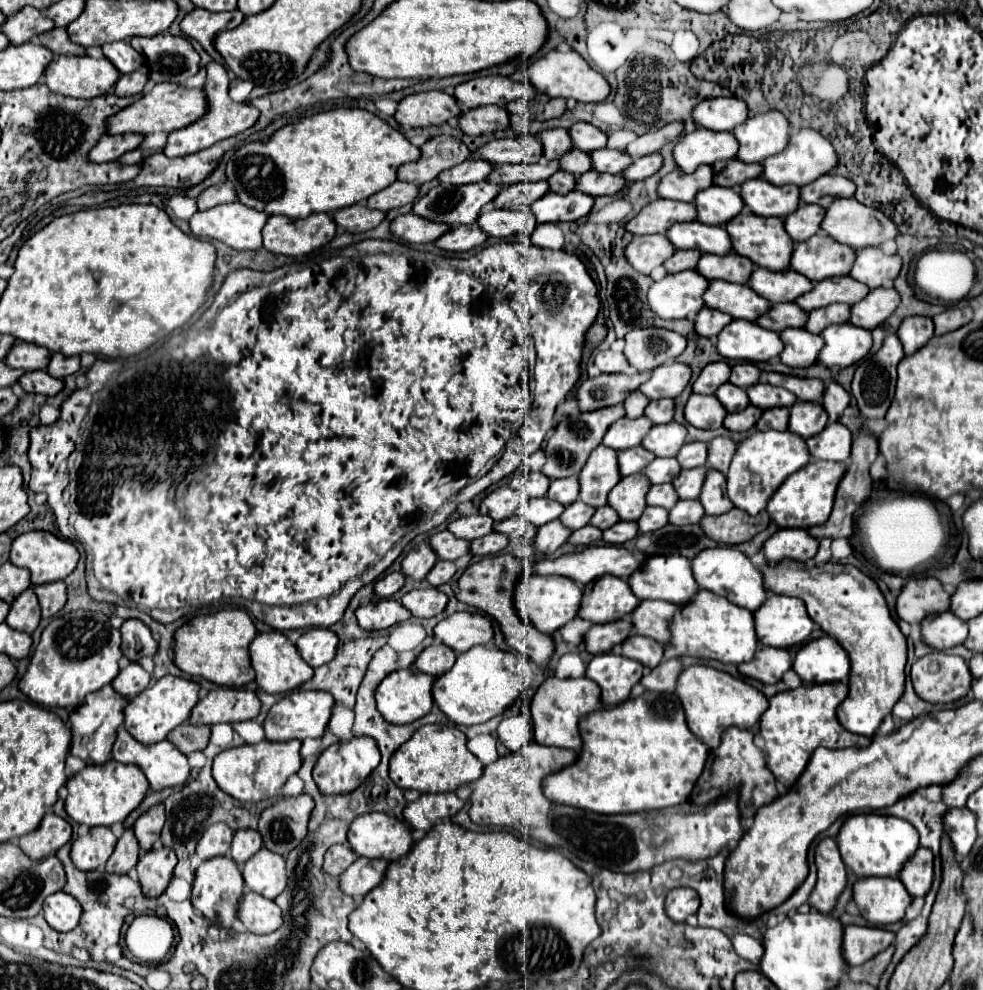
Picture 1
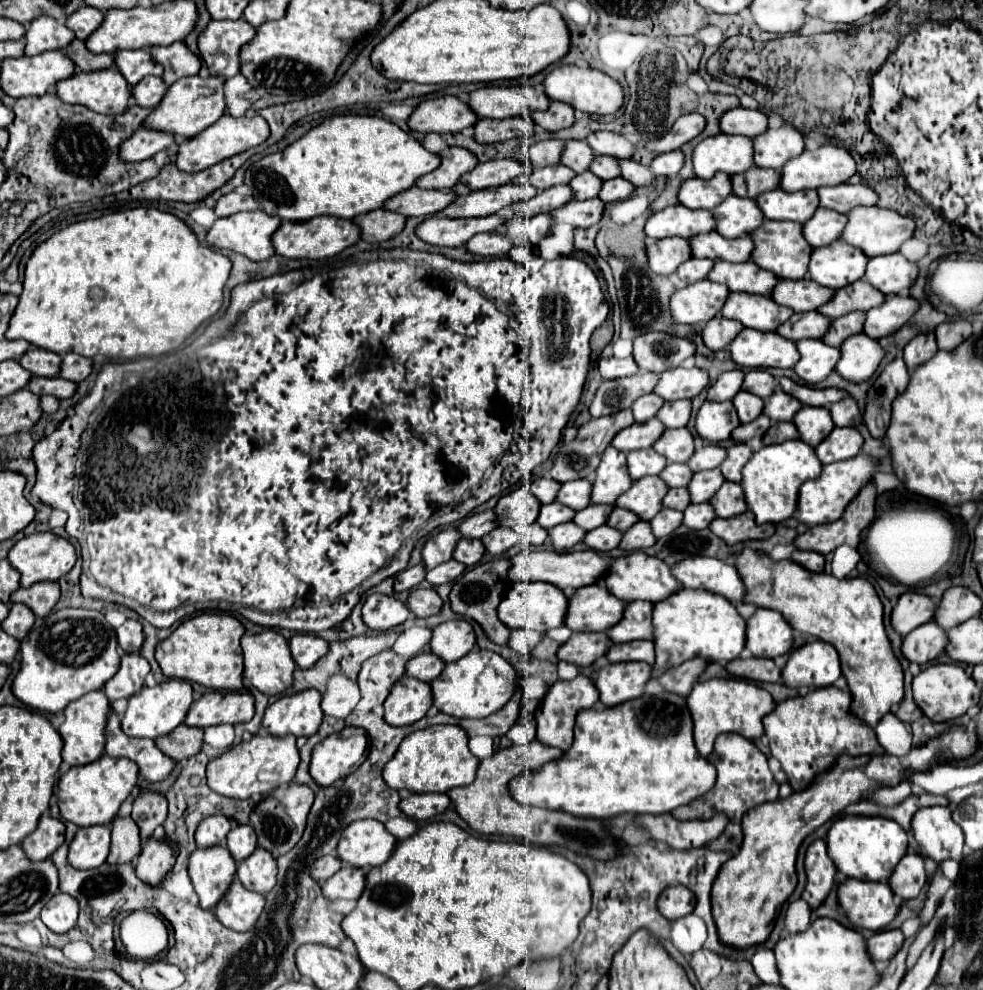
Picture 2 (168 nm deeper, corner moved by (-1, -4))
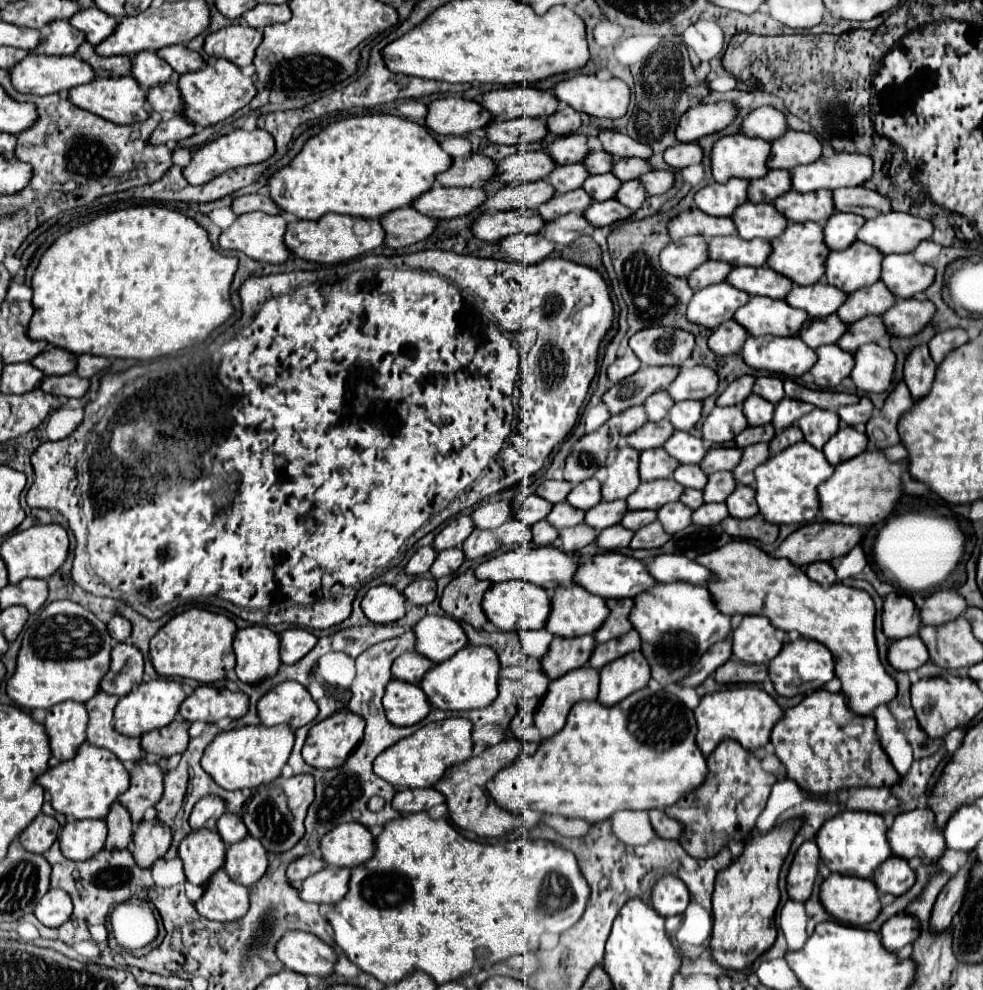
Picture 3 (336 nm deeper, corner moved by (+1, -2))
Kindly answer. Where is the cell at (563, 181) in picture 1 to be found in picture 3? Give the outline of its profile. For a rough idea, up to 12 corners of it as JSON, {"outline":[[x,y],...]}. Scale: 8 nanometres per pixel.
{"outline":[[589,176],[583,190],[597,202],[615,198],[621,188],[617,176]]}

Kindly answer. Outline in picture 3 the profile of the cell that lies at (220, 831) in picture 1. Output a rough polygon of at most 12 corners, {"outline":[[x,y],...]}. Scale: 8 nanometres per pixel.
{"outline":[[203,796],[193,806],[189,824],[215,830],[225,812],[221,796]]}

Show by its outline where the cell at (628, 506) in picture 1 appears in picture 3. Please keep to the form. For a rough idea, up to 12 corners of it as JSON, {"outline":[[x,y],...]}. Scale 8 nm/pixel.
{"outline":[[673,478],[641,482],[629,510],[659,510],[685,488]]}

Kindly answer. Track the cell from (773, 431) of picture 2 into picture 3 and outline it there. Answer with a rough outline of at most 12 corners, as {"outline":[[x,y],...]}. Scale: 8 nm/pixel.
{"outline":[[797,426],[785,428],[771,444],[771,456],[783,448],[803,440],[803,432]]}

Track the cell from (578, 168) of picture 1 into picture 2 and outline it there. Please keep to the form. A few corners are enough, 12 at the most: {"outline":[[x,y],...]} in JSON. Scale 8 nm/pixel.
{"outline":[[593,158],[589,172],[601,180],[617,178],[617,158]]}

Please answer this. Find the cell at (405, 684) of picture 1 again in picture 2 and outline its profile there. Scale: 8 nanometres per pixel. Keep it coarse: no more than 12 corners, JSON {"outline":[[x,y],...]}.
{"outline":[[403,676],[385,700],[385,720],[407,726],[431,708],[429,684]]}

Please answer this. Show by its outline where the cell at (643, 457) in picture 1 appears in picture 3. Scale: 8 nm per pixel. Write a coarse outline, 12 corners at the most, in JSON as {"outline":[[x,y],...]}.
{"outline":[[665,448],[641,452],[639,474],[645,482],[669,478],[679,460]]}

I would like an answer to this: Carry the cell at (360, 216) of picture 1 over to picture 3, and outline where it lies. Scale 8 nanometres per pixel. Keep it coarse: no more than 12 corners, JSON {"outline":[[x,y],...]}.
{"outline":[[407,206],[383,216],[385,246],[429,238],[439,220]]}

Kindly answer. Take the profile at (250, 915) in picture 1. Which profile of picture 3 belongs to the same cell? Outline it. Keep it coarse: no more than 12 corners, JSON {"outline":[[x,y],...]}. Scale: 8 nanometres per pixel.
{"outline":[[223,868],[193,902],[209,920],[245,916],[249,888],[235,884]]}

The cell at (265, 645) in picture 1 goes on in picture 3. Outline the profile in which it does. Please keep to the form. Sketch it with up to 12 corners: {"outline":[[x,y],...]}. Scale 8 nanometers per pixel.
{"outline":[[237,630],[235,674],[255,684],[279,670],[279,636]]}

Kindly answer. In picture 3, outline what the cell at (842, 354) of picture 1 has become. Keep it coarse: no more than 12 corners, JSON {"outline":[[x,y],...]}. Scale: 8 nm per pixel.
{"outline":[[865,344],[851,378],[861,392],[887,392],[897,358]]}

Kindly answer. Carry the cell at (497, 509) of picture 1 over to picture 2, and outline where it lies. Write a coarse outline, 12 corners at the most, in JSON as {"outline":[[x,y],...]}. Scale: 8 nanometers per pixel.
{"outline":[[527,486],[499,498],[499,526],[533,524],[541,502]]}

